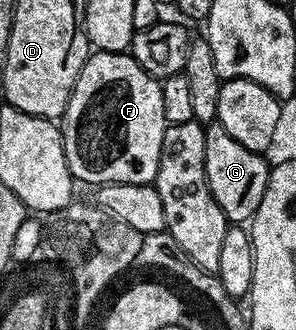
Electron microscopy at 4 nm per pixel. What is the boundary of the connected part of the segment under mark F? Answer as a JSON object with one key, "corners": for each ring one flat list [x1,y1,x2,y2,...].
{"corners":[[91,51,89,58,84,62,84,70,80,70,80,74,76,78,76,86,70,95,70,101,66,107,66,115,61,117,60,120,62,145,64,146,66,161,70,167,70,175,74,177,75,181,82,183,83,180,86,184,94,184,93,186,101,186,103,184,153,184,156,178,156,170,160,166,160,154,164,146,166,125,162,85,157,79,145,72,134,60,133,56,126,52]]}

